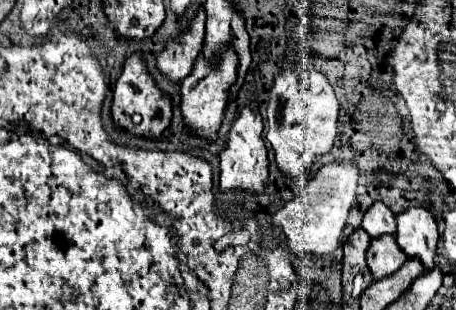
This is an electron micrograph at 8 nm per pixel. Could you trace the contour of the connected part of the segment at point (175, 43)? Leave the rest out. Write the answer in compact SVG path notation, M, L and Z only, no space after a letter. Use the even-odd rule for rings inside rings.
M199 10L195 20L191 22L189 30L171 40L167 48L157 58L157 68L161 74L165 74L173 84L183 82L193 72L195 60L203 48L203 36L205 36L205 12Z

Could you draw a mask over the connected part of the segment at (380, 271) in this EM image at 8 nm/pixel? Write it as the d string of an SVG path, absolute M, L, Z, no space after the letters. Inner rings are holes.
M387 234L377 240L371 240L371 246L367 250L367 266L371 270L373 280L391 276L395 270L403 266L405 260L405 254L397 250L397 242L393 242L393 236Z

